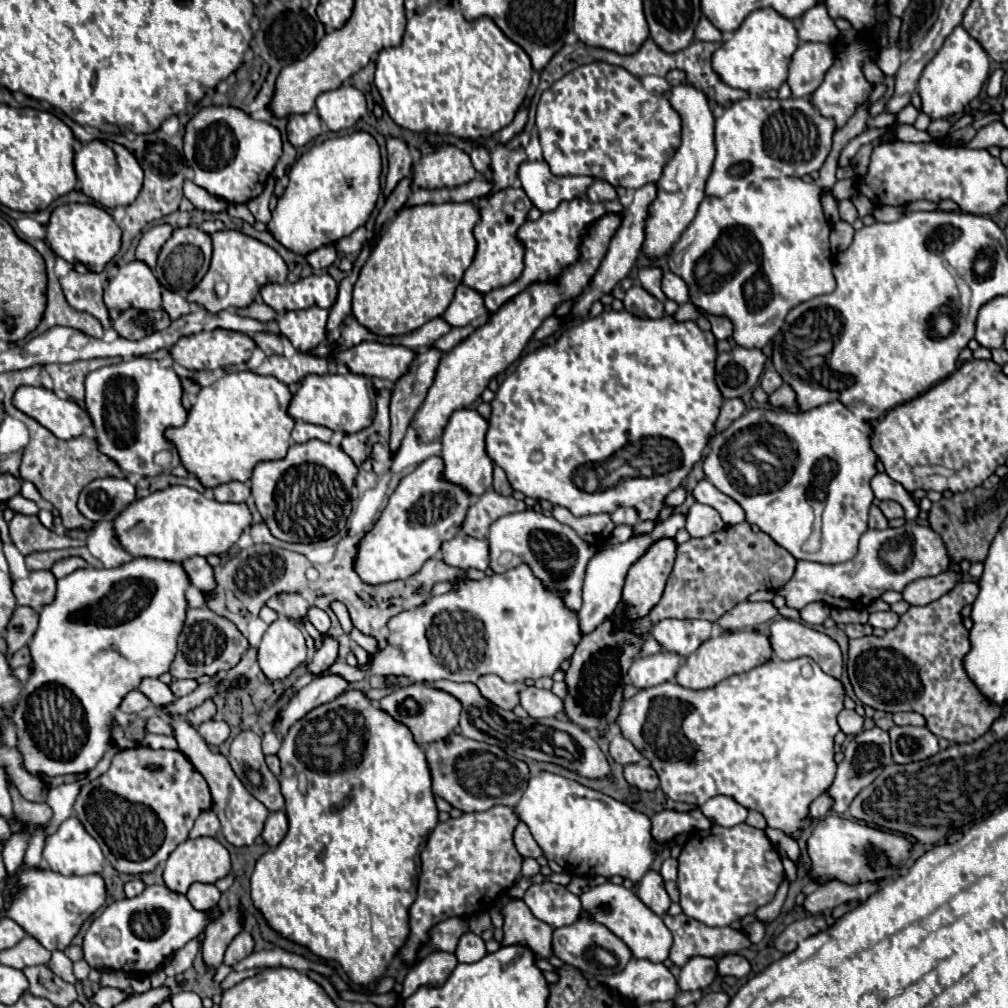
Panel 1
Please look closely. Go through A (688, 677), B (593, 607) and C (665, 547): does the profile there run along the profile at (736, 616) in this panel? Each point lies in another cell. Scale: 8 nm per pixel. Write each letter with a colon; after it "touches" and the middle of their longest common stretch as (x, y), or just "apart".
A: touches (739, 629)
B: apart
C: apart

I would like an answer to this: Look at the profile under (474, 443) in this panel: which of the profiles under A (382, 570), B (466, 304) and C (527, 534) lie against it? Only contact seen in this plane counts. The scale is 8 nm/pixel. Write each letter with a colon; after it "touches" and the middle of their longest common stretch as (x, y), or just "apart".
A: touches (452, 481)
B: apart
C: apart

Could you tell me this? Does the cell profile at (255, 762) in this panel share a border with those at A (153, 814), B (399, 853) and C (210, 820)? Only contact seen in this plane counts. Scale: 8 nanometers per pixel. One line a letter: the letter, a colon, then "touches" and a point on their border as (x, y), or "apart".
A: apart
B: touches (281, 793)
C: apart

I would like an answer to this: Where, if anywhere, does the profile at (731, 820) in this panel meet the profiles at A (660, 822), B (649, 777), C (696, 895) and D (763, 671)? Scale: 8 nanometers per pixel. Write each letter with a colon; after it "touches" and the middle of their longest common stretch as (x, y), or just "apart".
A: touches (705, 816)
B: apart
C: touches (728, 827)
D: touches (727, 795)

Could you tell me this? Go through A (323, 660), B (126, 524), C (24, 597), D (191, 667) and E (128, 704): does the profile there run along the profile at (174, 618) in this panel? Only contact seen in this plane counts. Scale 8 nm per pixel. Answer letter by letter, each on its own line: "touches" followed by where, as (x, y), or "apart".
A: apart
B: touches (157, 558)
C: touches (52, 596)
D: touches (177, 639)
E: touches (127, 693)

